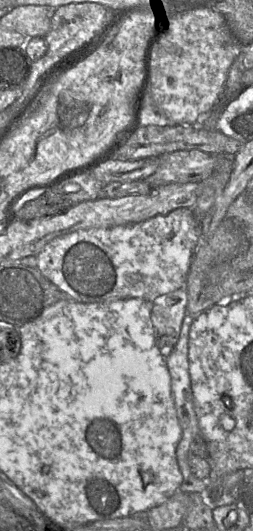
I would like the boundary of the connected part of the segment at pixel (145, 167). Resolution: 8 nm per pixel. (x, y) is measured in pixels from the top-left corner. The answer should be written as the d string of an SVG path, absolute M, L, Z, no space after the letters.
M159 158L127 161L109 159L97 166L92 173L95 179L103 185L113 182L132 182L145 180L155 173L159 164Z

